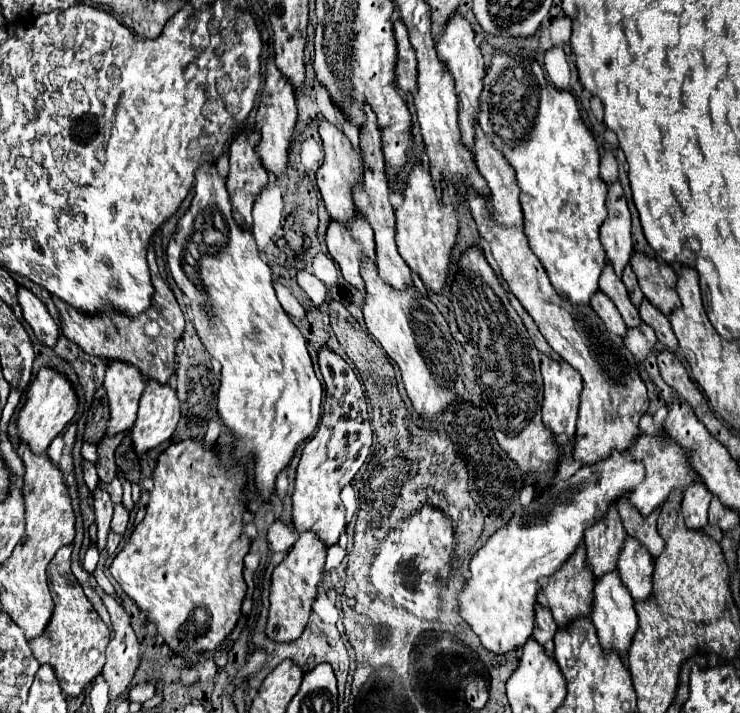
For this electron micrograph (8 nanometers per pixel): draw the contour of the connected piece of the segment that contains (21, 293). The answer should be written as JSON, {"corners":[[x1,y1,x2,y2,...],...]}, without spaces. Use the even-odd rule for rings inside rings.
{"corners":[[19,286,17,290,17,300,21,304,23,310,23,318,29,322,29,326,33,328,35,336,47,344,47,346,55,346,57,336,59,336,59,328,55,324,55,320,51,318,47,306,41,302,39,296,35,296,29,288]]}

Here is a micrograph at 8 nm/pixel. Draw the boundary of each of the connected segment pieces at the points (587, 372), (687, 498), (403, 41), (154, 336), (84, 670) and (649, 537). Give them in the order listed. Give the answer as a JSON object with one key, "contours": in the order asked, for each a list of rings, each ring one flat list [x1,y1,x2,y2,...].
{"contours":[[[477,128,475,138,475,162,493,196,493,212,489,212,485,208,485,200,473,188,471,192,467,192,467,202,477,222,479,234,489,242,503,278,507,280,513,294,521,300,529,316,535,320,549,346,583,376,577,442,573,448,575,460,579,460,581,464,595,464,597,460,607,458,615,448,627,450,639,434,637,422,649,406,647,388,639,378,637,362,619,336,611,334,603,326,603,322,599,328,599,316,593,312,591,306,575,306,573,310,573,306,567,304,555,292,555,288,551,288,547,272,543,272,543,264,539,264,539,258,531,252,527,236,523,232,523,210,519,204,519,186,515,180,515,172,507,164,507,160,493,148,491,140,481,132,481,128]],[[701,482,687,488,681,508,683,508,685,526,689,530,703,530,707,526,707,510,709,510,711,498,713,494,707,492,707,488]],[[401,20,393,24,395,28,395,40,397,40,397,50,399,50,399,60,397,60,397,86,401,92,411,92,415,94,415,80,417,80,417,60,415,60,415,50,411,48,409,42,409,32]],[[149,246,149,250,147,250,147,262,149,262,155,294,151,296,151,306,143,314,129,318,127,314,123,314,115,308,107,308,107,306,95,314,85,314,85,312,75,312,75,308,71,308,69,304,63,304,63,300,59,300,57,296,51,296,51,300,59,310,63,334,71,342,79,344,87,354,133,364,141,370,141,374,145,378,165,384,175,370,175,340,179,340,183,334,185,318,183,318,183,312,181,312,173,292,159,276,153,246]],[[71,544,59,548,55,558,49,562,47,580,55,608,43,634,33,638,29,644,39,664,51,664,55,668,61,690,69,696,77,696,95,676,101,674,101,668,105,664,105,648,111,640,111,630,99,618,87,596,83,594,83,588,75,580,71,572,71,550]],[[621,498,619,504,617,504,617,510,619,510,619,516,621,516,621,522,627,530,627,534,639,542,643,542,643,546,649,550,649,554,653,558,657,558,661,552,663,552,663,540,661,536,657,534,657,516,659,516,659,510,651,512,651,516,643,518,629,502,627,498]]]}

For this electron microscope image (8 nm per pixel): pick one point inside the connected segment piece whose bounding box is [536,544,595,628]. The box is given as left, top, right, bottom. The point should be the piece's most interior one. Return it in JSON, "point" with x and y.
{"point":[568,593]}

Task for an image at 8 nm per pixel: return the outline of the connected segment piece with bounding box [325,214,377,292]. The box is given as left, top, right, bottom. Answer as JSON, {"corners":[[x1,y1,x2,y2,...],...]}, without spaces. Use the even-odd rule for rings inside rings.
{"corners":[[361,214,351,224,339,224,331,220,325,240,327,240,331,258,341,268,343,278,357,290,365,292,365,284,359,274,361,258,367,256,373,262,377,262,375,260,375,238,373,238,373,232,367,220,363,220]]}

